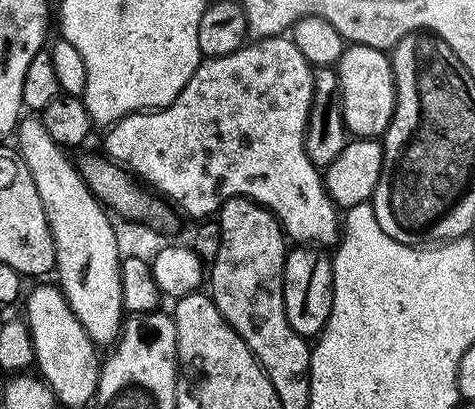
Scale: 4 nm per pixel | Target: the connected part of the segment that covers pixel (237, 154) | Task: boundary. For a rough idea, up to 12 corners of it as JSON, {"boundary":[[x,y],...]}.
{"boundary":[[290,35],[204,59],[102,151],[184,217],[244,196],[288,241],[341,216]]}

